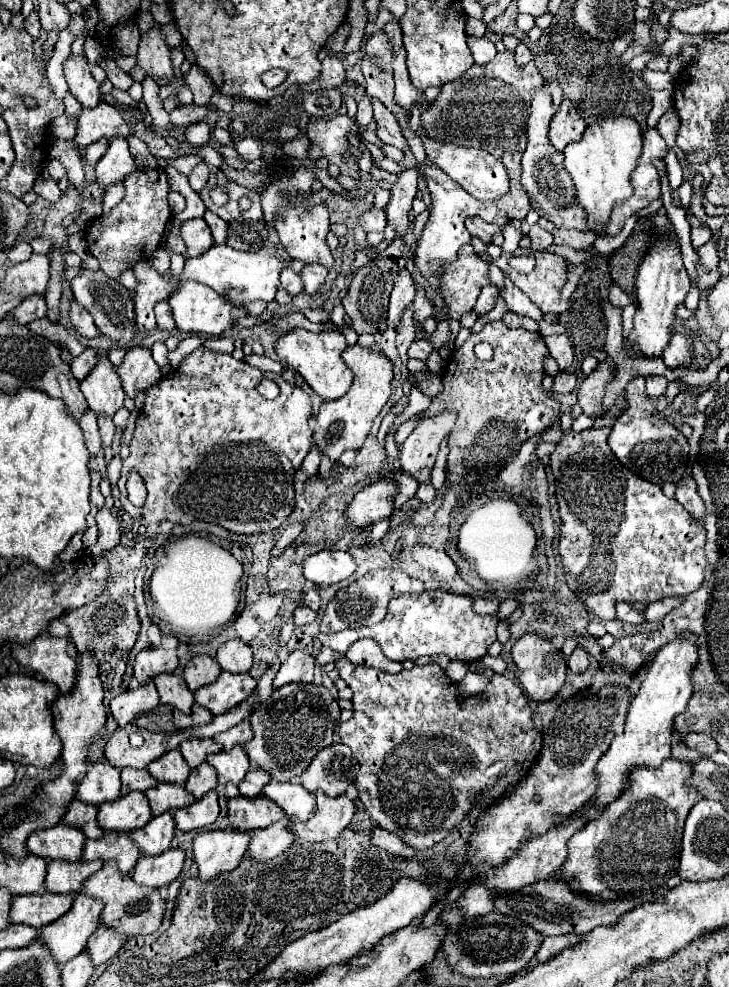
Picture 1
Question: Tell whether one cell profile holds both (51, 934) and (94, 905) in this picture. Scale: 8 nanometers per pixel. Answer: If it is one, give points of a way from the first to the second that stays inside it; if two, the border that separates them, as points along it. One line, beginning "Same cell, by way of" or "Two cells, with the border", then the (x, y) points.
Same cell, by way of (91, 918)

